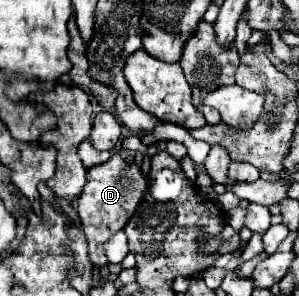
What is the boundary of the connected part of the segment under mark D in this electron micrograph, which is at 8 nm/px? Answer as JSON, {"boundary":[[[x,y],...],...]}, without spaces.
{"boundary":[[[116,151],[116,163],[124,165],[124,171],[118,165],[114,165],[114,157],[102,165],[90,167],[86,187],[84,187],[82,195],[78,197],[78,201],[74,203],[80,223],[82,223],[82,231],[86,235],[90,261],[96,267],[108,263],[104,245],[108,243],[108,239],[114,233],[118,233],[126,227],[126,223],[136,215],[138,205],[144,201],[144,195],[148,193],[148,177],[142,173],[142,167],[136,165],[136,161],[128,161],[126,157],[120,155],[120,151]]]}

